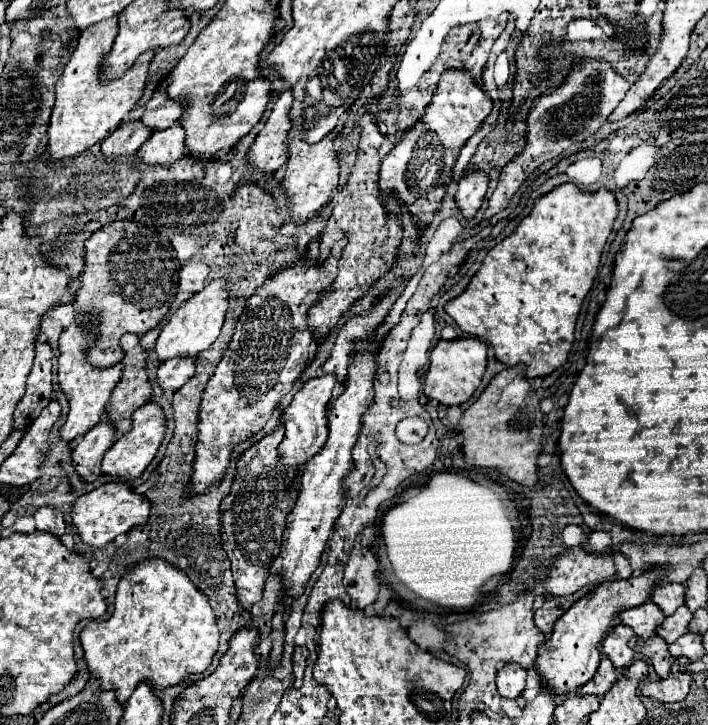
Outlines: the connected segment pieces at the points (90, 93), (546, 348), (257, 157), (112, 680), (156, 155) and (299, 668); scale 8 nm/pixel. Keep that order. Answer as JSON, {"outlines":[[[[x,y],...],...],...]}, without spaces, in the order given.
{"outlines":[[[[118,18],[102,20],[86,32],[80,34],[74,54],[70,56],[68,64],[64,66],[64,72],[56,84],[56,102],[50,116],[48,126],[48,146],[46,154],[52,162],[60,162],[64,158],[72,158],[106,138],[114,128],[120,126],[120,122],[126,118],[126,114],[134,108],[134,104],[140,100],[146,78],[148,78],[148,64],[154,56],[154,52],[144,52],[132,68],[126,70],[118,80],[100,80],[98,78],[98,66],[100,58],[110,50],[116,30]]],[[[574,184],[556,186],[548,194],[540,196],[516,230],[486,254],[480,270],[472,276],[466,290],[444,306],[446,314],[460,326],[462,332],[468,332],[490,344],[496,358],[506,366],[524,362],[528,368],[528,378],[548,376],[568,358],[574,342],[576,318],[584,296],[594,284],[600,254],[616,214],[616,198],[604,188],[594,194],[584,194]]],[[[284,90],[278,96],[264,128],[246,154],[246,162],[258,170],[264,170],[266,174],[272,174],[286,162],[286,136],[292,128],[288,122],[290,100],[290,90]]],[[[154,556],[154,558],[144,558],[144,560],[134,562],[134,564],[122,574],[122,578],[120,578],[120,582],[118,582],[118,590],[116,590],[116,604],[114,604],[112,616],[110,616],[108,620],[104,620],[104,622],[90,622],[90,624],[86,624],[84,630],[80,632],[80,644],[82,644],[82,648],[84,648],[84,658],[86,658],[86,662],[88,662],[88,668],[90,668],[92,676],[100,678],[100,682],[102,682],[100,688],[114,690],[116,696],[118,696],[118,700],[120,700],[120,702],[126,702],[126,700],[130,698],[130,694],[134,692],[134,688],[136,688],[140,682],[150,682],[150,684],[154,684],[154,688],[168,688],[168,686],[174,686],[174,684],[182,682],[188,674],[204,672],[204,670],[210,666],[212,656],[214,656],[216,650],[218,650],[218,636],[220,636],[220,630],[218,630],[216,616],[214,616],[212,606],[210,606],[210,598],[188,578],[186,572],[182,572],[182,570],[176,568],[176,566],[172,566],[172,564],[166,562],[164,558]]],[[[174,122],[170,128],[166,130],[158,130],[154,132],[136,152],[138,158],[144,164],[174,164],[176,160],[180,160],[186,154],[186,146],[184,146],[184,132],[182,126],[178,122]]],[[[294,648],[294,656],[292,656],[292,664],[294,664],[294,686],[302,686],[302,676],[304,676],[304,668],[306,668],[306,658],[308,658],[308,648]]]]}

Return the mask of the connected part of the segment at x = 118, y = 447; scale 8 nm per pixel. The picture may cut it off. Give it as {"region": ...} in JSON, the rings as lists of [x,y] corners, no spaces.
{"region":[[[148,402],[142,408],[138,408],[138,412],[134,412],[132,430],[128,434],[124,434],[120,440],[116,440],[112,444],[112,448],[106,450],[104,460],[102,460],[102,474],[120,478],[120,480],[138,478],[146,470],[146,466],[152,462],[152,458],[156,456],[156,450],[158,450],[162,438],[164,438],[164,412],[160,410],[158,404]]]}

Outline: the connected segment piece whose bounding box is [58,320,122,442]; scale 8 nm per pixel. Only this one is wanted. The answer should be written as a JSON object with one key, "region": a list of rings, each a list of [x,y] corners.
{"region":[[[74,320],[70,324],[70,328],[60,334],[60,340],[58,340],[58,350],[60,350],[58,384],[70,406],[68,418],[66,418],[64,426],[60,428],[60,440],[64,440],[64,442],[76,442],[76,438],[84,436],[92,426],[96,426],[100,422],[104,408],[108,404],[110,392],[122,374],[122,364],[116,364],[110,368],[92,368],[82,352],[84,346],[86,346],[86,336],[82,334],[78,320]]]}

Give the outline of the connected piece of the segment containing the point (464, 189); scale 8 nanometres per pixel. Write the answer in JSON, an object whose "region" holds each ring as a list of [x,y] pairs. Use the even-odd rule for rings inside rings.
{"region":[[[474,168],[460,178],[458,192],[456,192],[456,204],[466,218],[476,216],[476,212],[484,200],[486,188],[488,188],[488,174],[484,170]]]}

